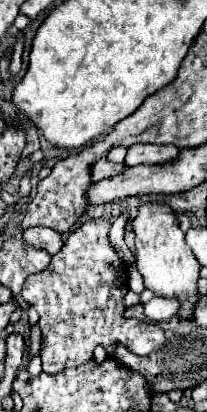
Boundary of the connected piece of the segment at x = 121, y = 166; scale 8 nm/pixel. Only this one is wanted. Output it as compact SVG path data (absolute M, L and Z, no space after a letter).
M101 159L93 165L93 181L101 181L101 179L107 179L107 177L125 173L125 171L127 171L125 163L111 163L107 159Z

